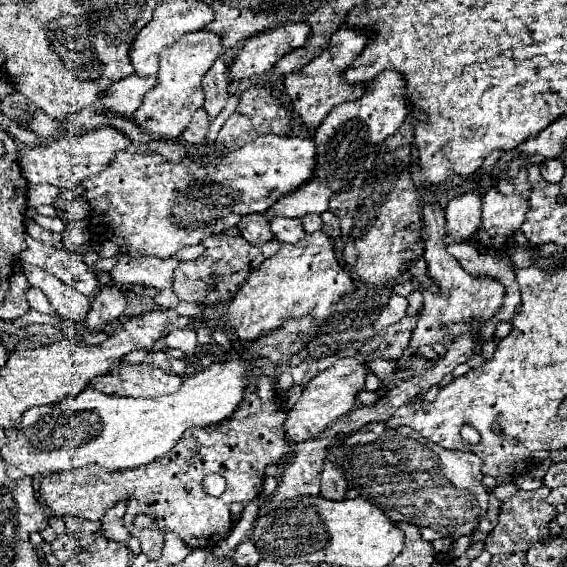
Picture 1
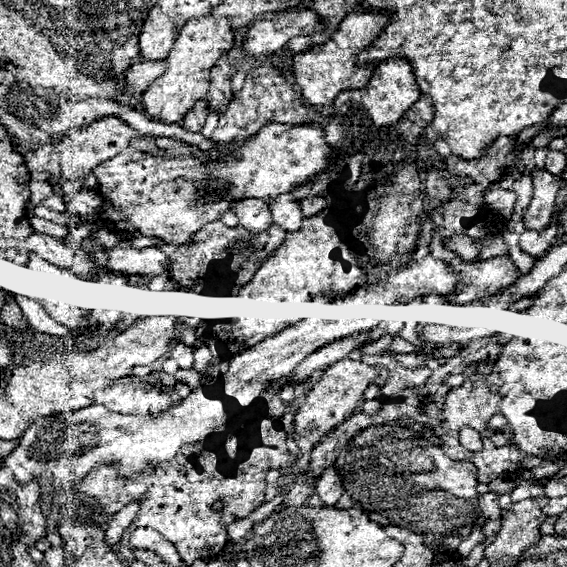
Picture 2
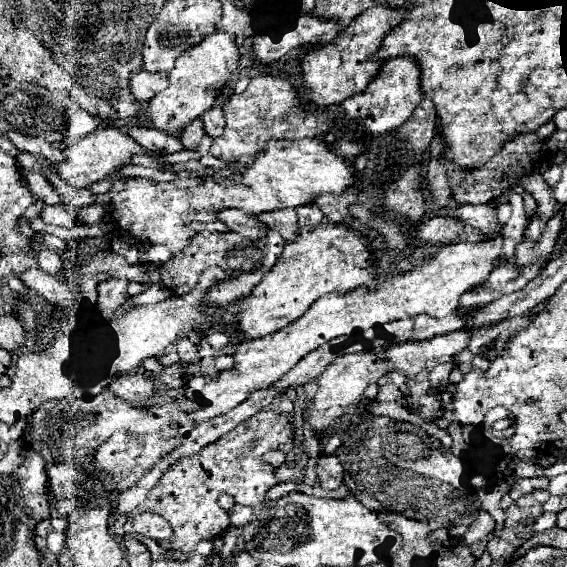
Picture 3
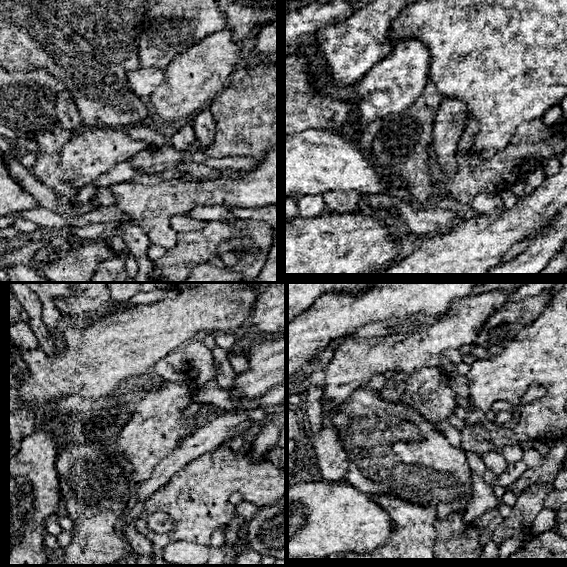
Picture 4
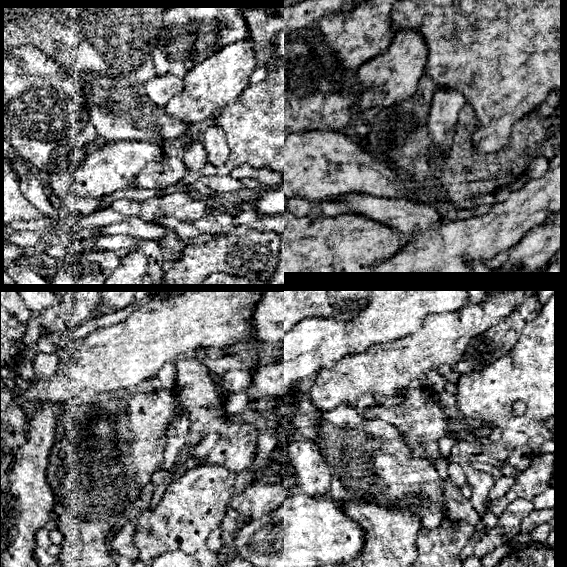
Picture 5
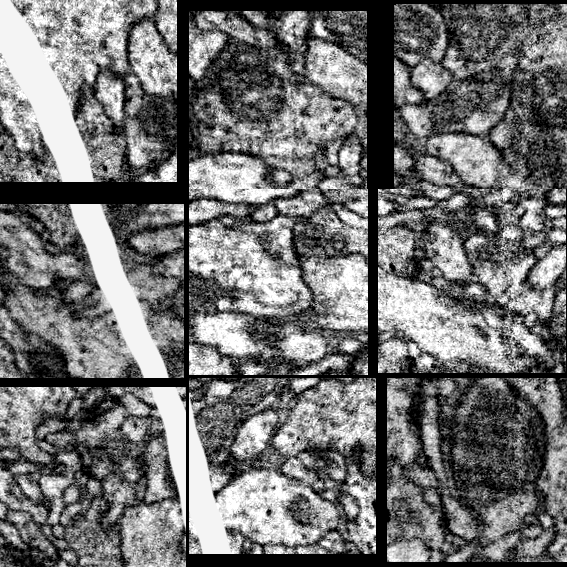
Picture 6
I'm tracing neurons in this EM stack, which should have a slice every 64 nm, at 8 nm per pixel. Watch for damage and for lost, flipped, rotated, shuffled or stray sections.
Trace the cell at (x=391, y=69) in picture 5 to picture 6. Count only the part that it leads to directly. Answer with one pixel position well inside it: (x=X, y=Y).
(x=163, y=74)

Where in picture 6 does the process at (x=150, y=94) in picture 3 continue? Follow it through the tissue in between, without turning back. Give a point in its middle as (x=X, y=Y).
(x=429, y=78)

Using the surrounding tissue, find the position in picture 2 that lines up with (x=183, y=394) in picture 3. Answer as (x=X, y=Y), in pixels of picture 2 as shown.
(x=181, y=407)

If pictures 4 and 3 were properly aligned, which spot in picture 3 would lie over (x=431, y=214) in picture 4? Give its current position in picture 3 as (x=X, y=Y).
(x=429, y=225)

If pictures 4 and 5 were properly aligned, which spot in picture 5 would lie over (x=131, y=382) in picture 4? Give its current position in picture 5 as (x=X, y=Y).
(x=122, y=393)

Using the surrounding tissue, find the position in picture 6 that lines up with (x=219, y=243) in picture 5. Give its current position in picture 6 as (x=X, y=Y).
(x=352, y=227)

